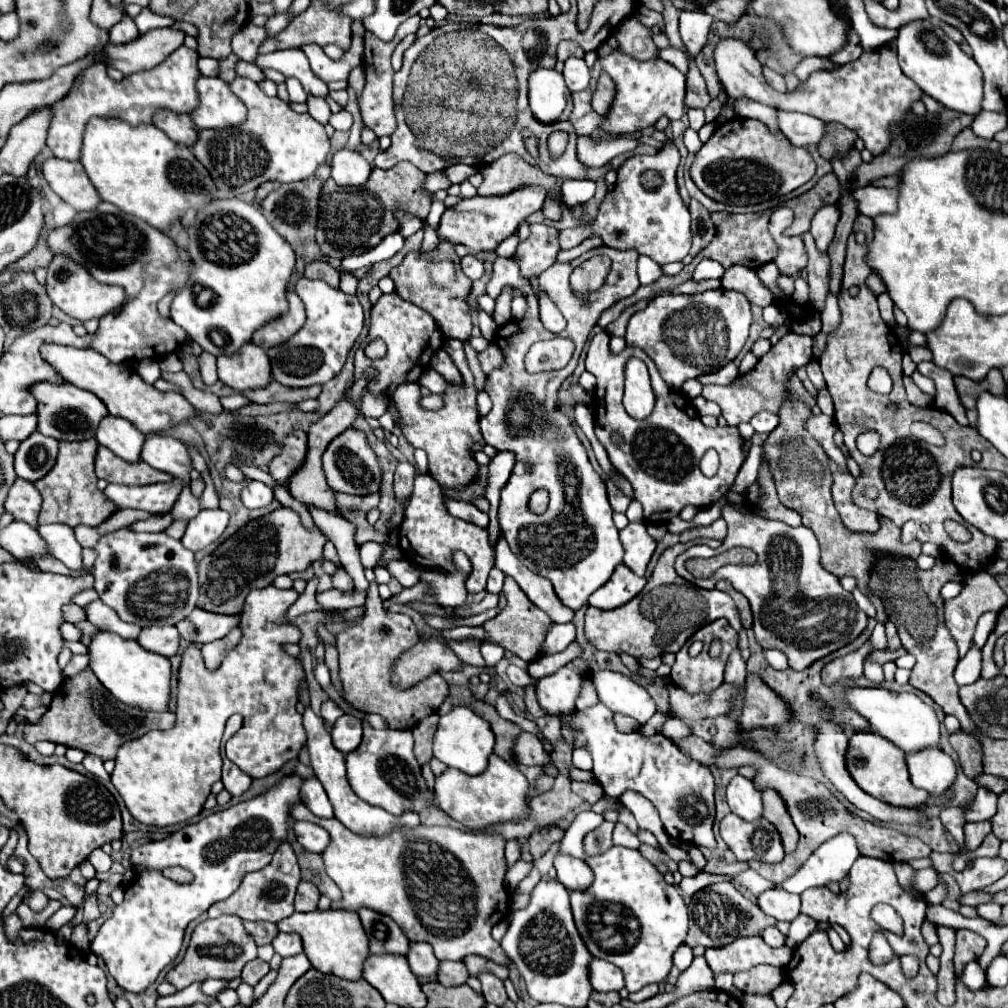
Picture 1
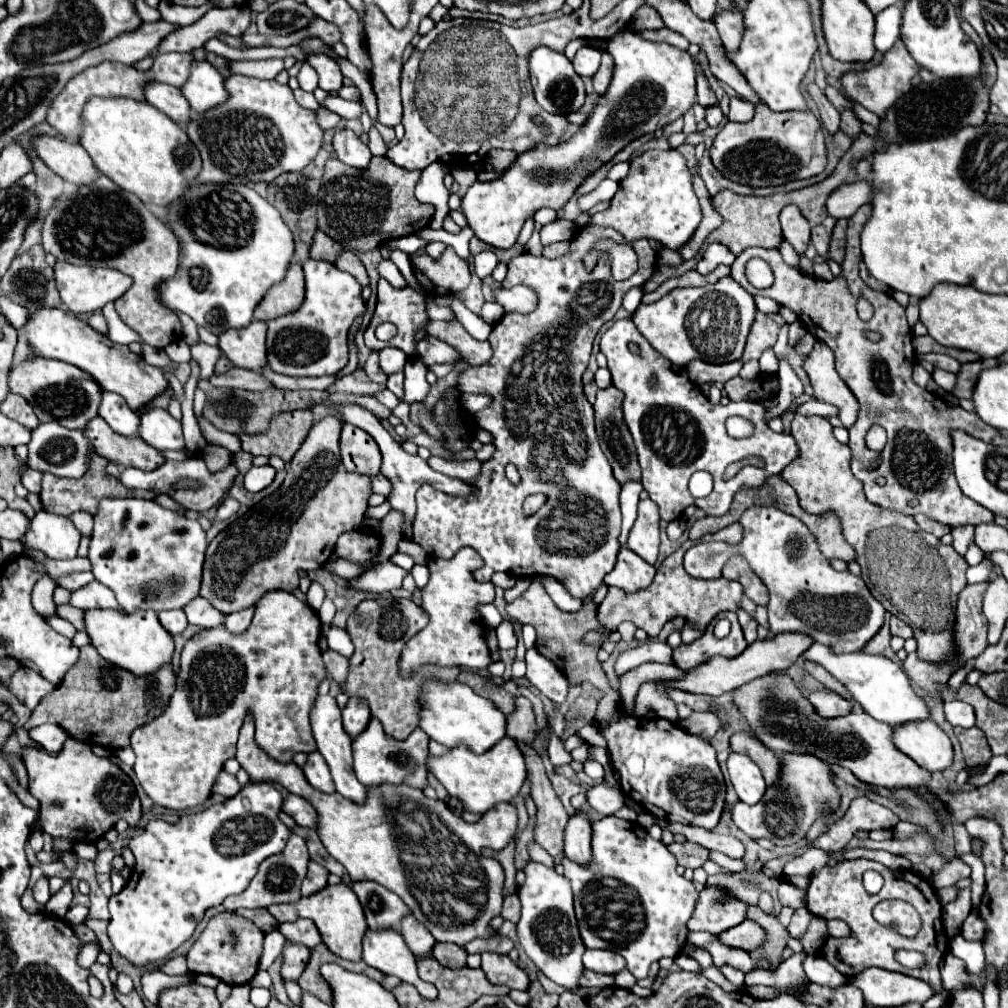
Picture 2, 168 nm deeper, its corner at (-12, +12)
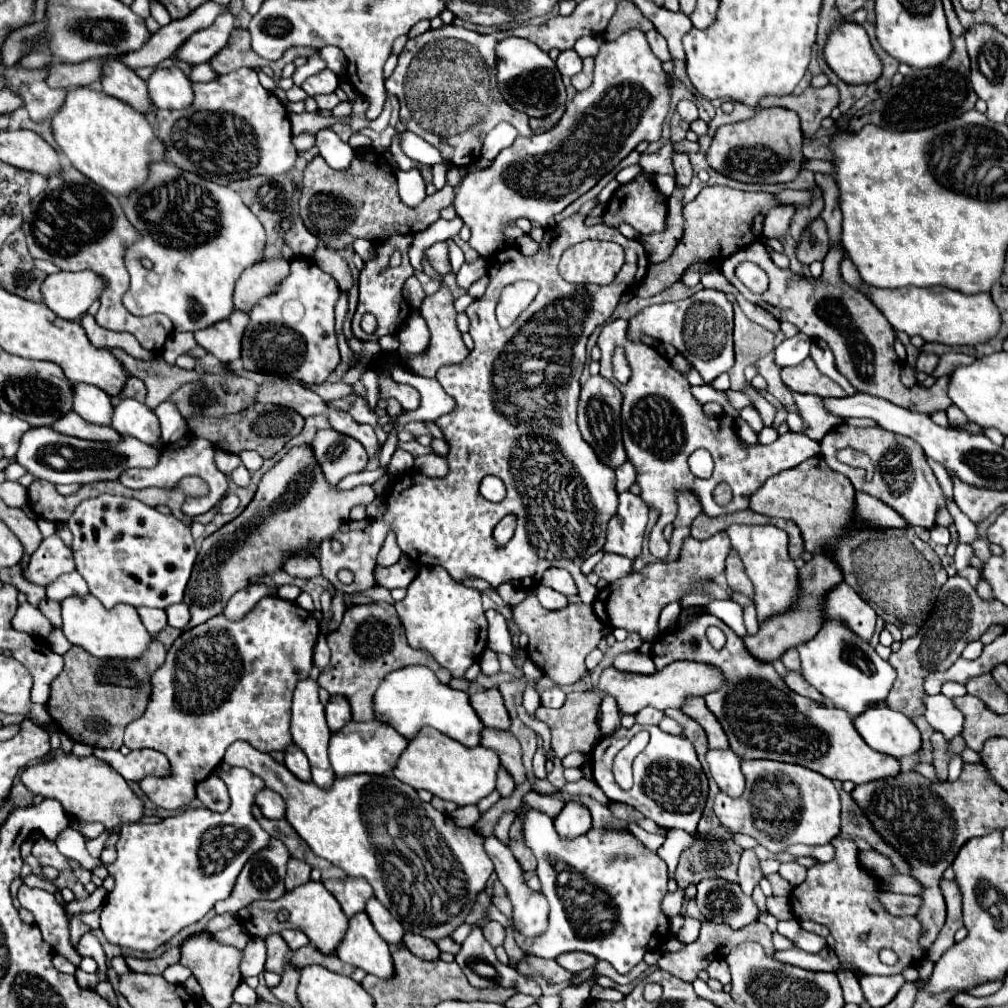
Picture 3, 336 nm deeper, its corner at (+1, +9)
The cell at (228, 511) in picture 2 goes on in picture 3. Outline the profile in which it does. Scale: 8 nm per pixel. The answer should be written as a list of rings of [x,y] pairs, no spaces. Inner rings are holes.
[[[227,494],[227,496],[219,502],[219,512],[221,512],[221,514],[231,514],[237,506],[239,506],[239,498],[237,498],[235,494]]]

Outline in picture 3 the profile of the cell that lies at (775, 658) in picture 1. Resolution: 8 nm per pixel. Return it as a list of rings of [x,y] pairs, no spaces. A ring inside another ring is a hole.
[[[827,622],[815,638],[811,638],[809,642],[797,646],[797,652],[801,656],[801,672],[803,678],[815,686],[829,704],[833,704],[835,708],[843,708],[845,712],[849,712],[853,718],[857,714],[861,714],[861,710],[869,710],[869,706],[877,704],[877,702],[885,702],[889,696],[889,688],[893,684],[893,680],[889,676],[895,676],[895,668],[885,662],[871,646],[869,642],[863,642],[859,636],[855,636],[843,622]]]

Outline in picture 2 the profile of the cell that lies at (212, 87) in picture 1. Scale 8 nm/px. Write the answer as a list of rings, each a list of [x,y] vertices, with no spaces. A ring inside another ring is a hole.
[[[196,61],[190,67],[190,75],[180,87],[180,91],[190,103],[190,107],[198,113],[216,107],[226,99],[224,77],[208,61]]]

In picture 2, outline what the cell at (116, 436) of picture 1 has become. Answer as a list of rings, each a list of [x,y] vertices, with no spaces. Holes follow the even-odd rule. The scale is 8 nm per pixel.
[[[102,391],[98,415],[120,435],[134,437],[138,435],[138,413],[132,411],[126,401],[110,391]]]

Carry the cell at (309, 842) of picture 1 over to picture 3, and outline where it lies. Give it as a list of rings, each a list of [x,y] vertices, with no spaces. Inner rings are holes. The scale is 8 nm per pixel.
[[[265,788],[257,794],[255,802],[261,808],[261,812],[265,814],[265,818],[271,818],[271,820],[283,820],[285,818],[285,800],[277,792]]]

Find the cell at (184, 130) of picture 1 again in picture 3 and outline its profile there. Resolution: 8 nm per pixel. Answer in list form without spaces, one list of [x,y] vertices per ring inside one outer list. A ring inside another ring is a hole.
[[[117,60],[107,62],[101,86],[109,96],[123,100],[125,104],[133,106],[137,112],[153,110],[153,104],[149,102],[149,90],[145,88],[145,80]]]

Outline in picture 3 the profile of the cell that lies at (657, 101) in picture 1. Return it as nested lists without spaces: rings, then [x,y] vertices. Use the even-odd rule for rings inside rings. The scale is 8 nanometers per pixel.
[[[629,30],[613,42],[603,42],[595,56],[595,78],[591,86],[577,92],[573,102],[567,106],[559,124],[543,134],[529,138],[517,136],[515,142],[501,150],[499,156],[487,170],[469,172],[463,182],[455,188],[453,208],[465,226],[471,230],[469,244],[481,256],[489,258],[503,248],[503,230],[517,218],[527,218],[543,228],[557,226],[555,216],[567,208],[573,200],[591,190],[601,176],[611,172],[639,142],[655,142],[661,138],[661,128],[671,106],[671,78],[663,70],[663,62],[653,54],[645,34],[641,30]]]

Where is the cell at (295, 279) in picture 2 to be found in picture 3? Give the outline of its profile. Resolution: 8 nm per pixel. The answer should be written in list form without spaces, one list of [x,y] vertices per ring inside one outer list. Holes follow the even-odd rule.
[[[263,260],[257,266],[245,270],[235,286],[235,308],[241,312],[249,312],[261,298],[269,296],[289,274],[287,260]]]

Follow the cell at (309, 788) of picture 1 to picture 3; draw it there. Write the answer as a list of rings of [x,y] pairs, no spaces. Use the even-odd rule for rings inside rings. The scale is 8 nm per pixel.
[[[291,744],[285,750],[285,766],[289,768],[289,772],[293,776],[297,776],[299,780],[311,780],[311,770],[309,770],[309,760],[305,758],[305,752],[301,748],[297,748],[295,744]]]

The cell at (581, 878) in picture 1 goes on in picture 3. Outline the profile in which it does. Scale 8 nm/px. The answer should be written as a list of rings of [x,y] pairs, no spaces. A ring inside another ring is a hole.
[[[567,802],[561,814],[555,818],[555,830],[561,834],[561,838],[577,838],[591,828],[591,814],[583,804]]]

